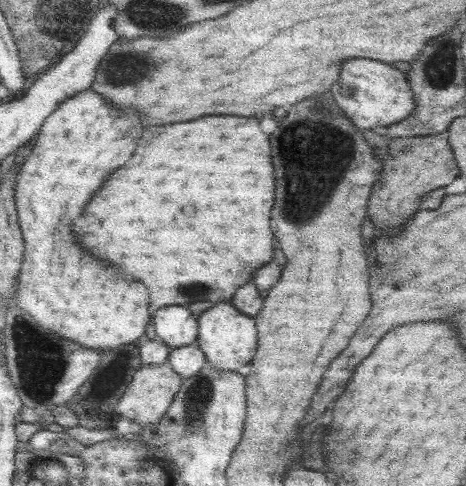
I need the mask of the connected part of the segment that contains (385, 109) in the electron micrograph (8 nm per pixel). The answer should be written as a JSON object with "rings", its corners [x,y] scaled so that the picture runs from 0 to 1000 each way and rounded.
{"rings":[[[742,123],[730,140],[730,160],[708,177],[708,193],[721,218],[764,255],[768,267],[794,267],[798,259],[837,259],[884,239],[893,210],[888,189],[863,148],[807,123]]]}

